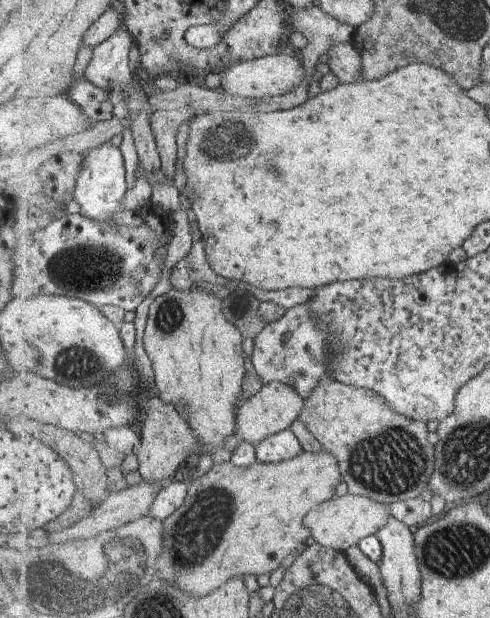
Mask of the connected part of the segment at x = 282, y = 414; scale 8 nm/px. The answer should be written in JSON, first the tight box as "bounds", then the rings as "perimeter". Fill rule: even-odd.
{"bounds":[237,381,305,445],"perimeter":[[[283,381],[264,383],[263,388],[240,405],[237,412],[238,439],[244,439],[256,445],[268,436],[291,427],[305,408],[305,398],[294,386]]]}

